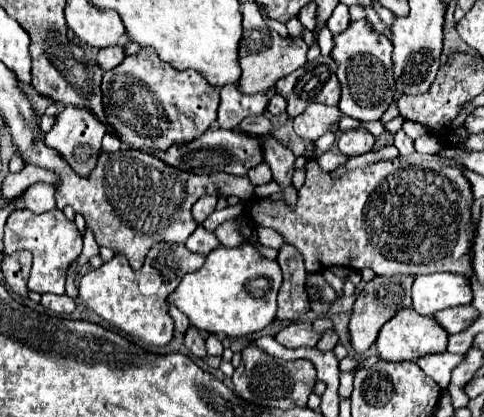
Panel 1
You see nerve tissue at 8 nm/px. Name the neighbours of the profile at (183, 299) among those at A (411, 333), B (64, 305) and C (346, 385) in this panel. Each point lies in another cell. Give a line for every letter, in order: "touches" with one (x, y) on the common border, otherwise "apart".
A: apart
B: apart
C: apart

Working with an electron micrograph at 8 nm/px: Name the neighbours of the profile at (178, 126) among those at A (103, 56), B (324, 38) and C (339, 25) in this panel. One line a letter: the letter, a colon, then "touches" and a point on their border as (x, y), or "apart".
A: touches (116, 65)
B: apart
C: apart

